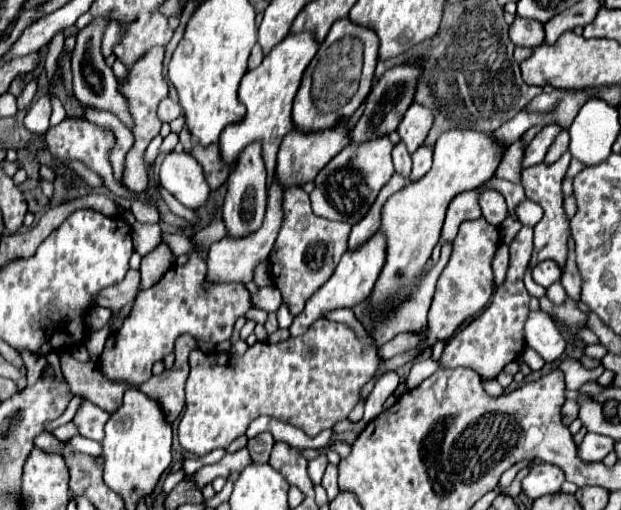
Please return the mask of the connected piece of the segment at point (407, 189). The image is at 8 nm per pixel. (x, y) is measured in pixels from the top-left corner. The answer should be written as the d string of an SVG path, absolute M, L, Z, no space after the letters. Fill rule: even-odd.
M451 129L437 139L433 153L431 171L425 177L405 185L383 207L379 233L387 239L387 257L369 295L371 305L389 305L401 289L413 287L417 283L417 279L425 273L425 265L433 247L439 243L449 201L457 193L469 191L471 187L479 187L489 181L501 161L503 147L481 131Z

